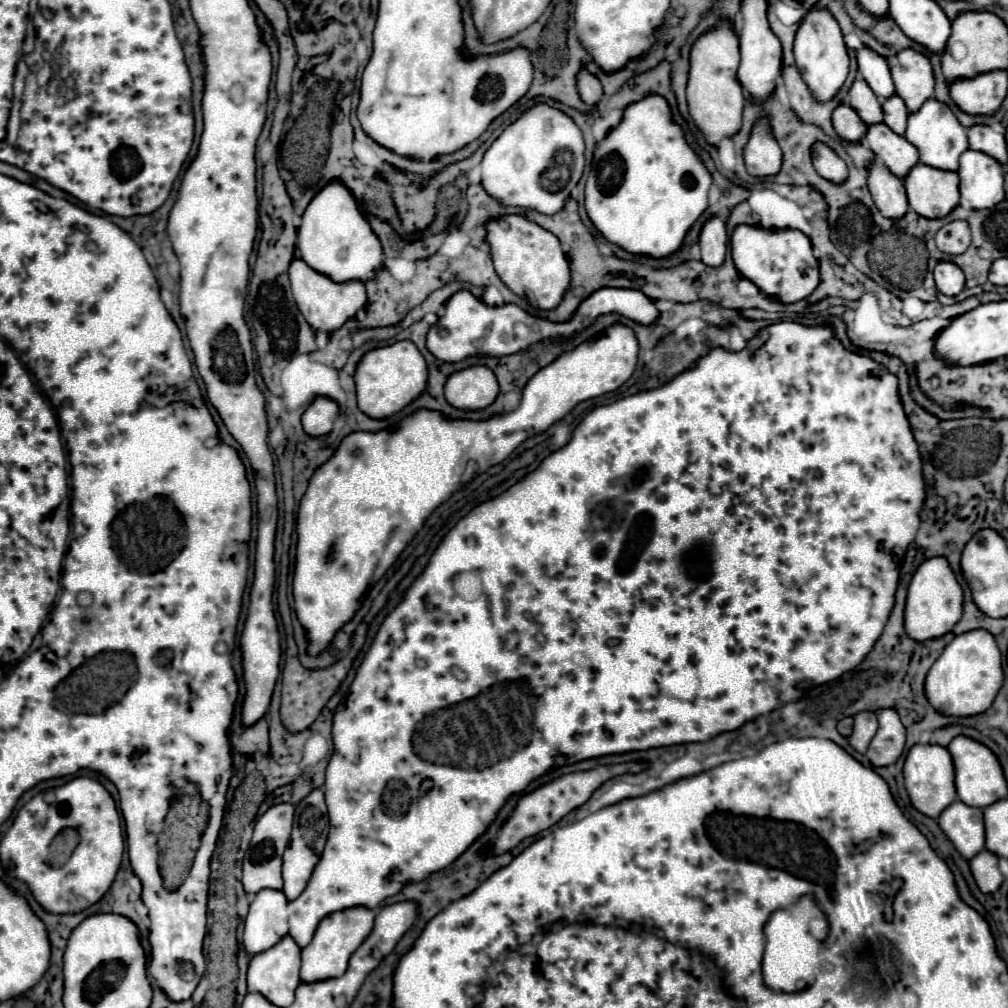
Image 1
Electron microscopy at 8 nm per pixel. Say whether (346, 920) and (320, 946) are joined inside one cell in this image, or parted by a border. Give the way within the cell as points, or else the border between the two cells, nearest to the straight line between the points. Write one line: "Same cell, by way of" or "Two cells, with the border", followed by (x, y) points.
Same cell, by way of (319, 944)

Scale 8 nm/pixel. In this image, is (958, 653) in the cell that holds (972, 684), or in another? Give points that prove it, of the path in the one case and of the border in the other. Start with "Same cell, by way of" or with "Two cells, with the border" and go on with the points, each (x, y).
Same cell, by way of (963, 670)

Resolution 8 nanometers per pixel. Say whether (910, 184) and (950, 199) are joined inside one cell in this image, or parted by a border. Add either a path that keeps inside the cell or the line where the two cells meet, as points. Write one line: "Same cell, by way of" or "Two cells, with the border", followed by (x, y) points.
Same cell, by way of (930, 194)

